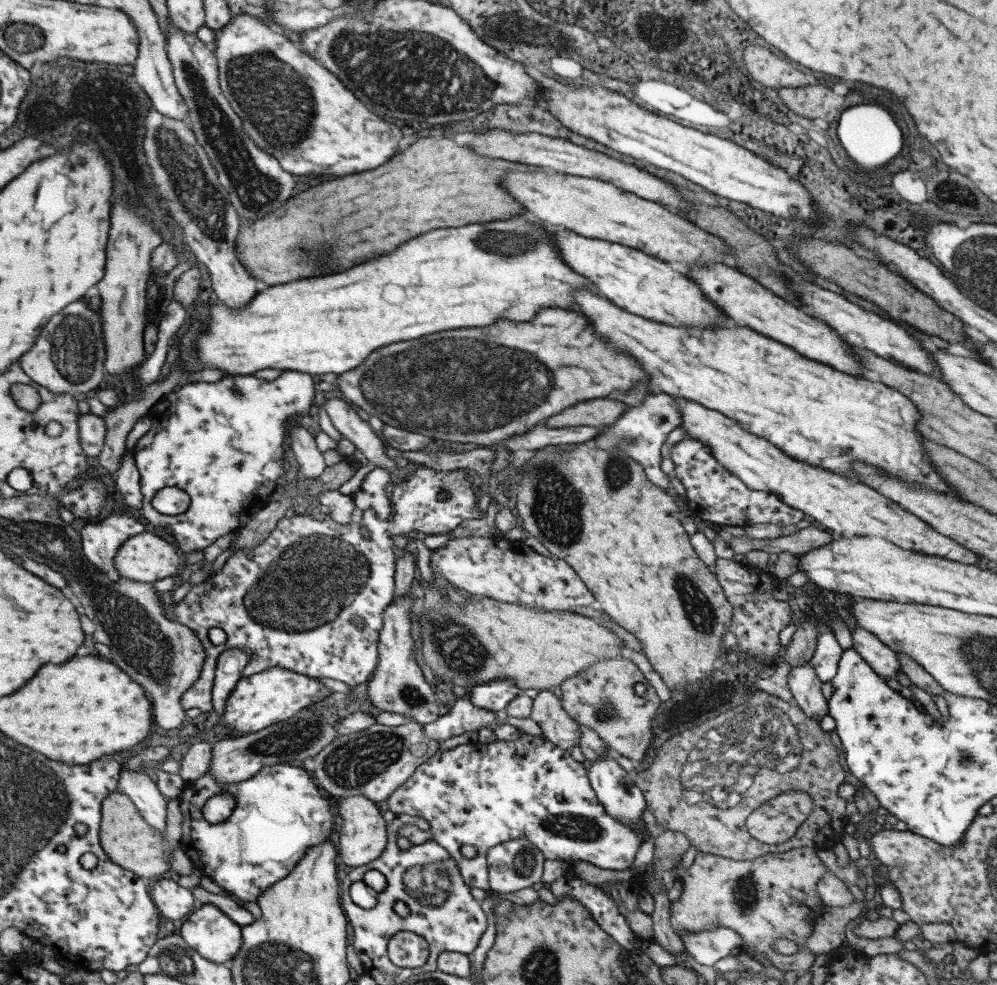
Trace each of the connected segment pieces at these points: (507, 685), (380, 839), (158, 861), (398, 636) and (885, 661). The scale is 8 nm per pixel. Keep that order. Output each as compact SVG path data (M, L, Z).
M492 680L482 685L476 685L470 696L476 708L484 708L490 712L503 713L510 700L518 695L520 688L510 680Z
M362 796L341 798L336 802L338 818L336 844L340 857L339 862L353 869L376 860L388 844L387 824L382 816L383 809L380 810L380 806Z
M114 792L102 803L102 819L100 825L100 846L114 864L126 871L134 872L140 878L154 878L164 874L168 864L164 860L166 842L160 832L156 832L144 818L132 800L123 793Z
M411 591L400 601L390 602L383 612L384 626L379 632L377 648L379 662L366 684L366 698L378 712L396 712L406 718L412 718L412 722L425 726L438 719L443 709L434 697L434 688L426 682L415 660L414 648L416 647L411 637L412 618L410 617L414 595Z
M856 627L851 635L853 650L864 658L864 661L876 671L878 676L883 679L896 678L896 672L901 671L901 663L897 654L889 646L864 628Z

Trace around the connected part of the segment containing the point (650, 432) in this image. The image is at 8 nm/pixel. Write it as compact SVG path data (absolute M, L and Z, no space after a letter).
M652 394L648 400L644 400L644 404L627 407L620 419L604 426L604 431L600 431L594 439L586 443L596 446L600 450L611 451L612 448L620 448L624 454L630 456L632 460L636 460L644 468L644 472L652 484L666 489L670 483L660 465L663 459L662 445L666 442L670 431L681 424L682 414L680 414L676 402L668 394Z

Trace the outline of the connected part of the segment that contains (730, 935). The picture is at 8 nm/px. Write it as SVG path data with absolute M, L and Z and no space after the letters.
M718 927L712 931L684 930L679 935L688 954L704 966L714 966L718 960L730 956L742 946L740 934L732 928Z

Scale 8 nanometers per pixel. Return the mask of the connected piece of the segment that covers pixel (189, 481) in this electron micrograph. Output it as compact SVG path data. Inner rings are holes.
M284 370L282 374L274 380L267 381L262 380L257 376L248 374L248 376L232 376L225 374L222 379L217 382L197 382L197 383L186 383L182 385L180 389L166 393L156 405L150 408L146 415L149 415L152 420L152 426L148 432L146 432L135 444L134 448L134 460L138 468L140 475L140 490L142 493L142 508L141 518L144 520L144 524L148 525L149 528L160 528L160 531L168 530L168 534L174 538L176 542L176 548L184 554L184 556L191 554L194 551L204 551L208 546L216 543L216 540L223 538L231 533L236 533L243 527L246 527L254 518L257 512L266 508L268 503L271 502L270 498L280 483L284 482L284 446L282 443L286 440L288 434L288 428L300 420L302 416L306 416L308 411L311 409L312 400L314 399L316 390L314 390L314 381L312 375L304 372L298 372L294 370ZM164 486L174 486L174 488L180 488L184 490L188 496L190 496L190 505L188 509L178 516L164 516L158 512L152 506L151 502L156 493Z

